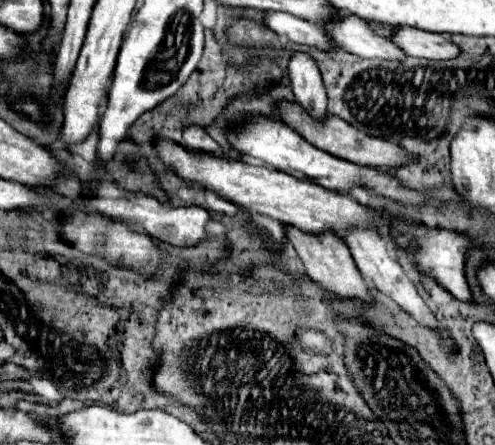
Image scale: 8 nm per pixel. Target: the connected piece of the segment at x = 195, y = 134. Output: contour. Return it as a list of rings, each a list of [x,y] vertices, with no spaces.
[[[184,126],[182,130],[182,140],[192,148],[192,150],[204,150],[204,152],[214,152],[222,154],[220,146],[210,138],[210,134],[202,126]]]

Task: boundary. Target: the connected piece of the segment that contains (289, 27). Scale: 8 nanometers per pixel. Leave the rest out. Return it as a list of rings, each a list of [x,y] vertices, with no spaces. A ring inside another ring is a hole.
[[[266,12],[264,14],[264,26],[276,32],[284,40],[292,40],[298,44],[308,44],[308,46],[318,46],[320,50],[328,50],[334,46],[324,30],[314,24],[306,22],[302,18],[294,18],[292,14],[282,14],[282,12]]]

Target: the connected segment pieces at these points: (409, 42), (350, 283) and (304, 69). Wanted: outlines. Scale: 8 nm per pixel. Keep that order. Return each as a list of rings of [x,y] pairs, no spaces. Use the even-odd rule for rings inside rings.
[[[398,26],[398,34],[388,40],[408,56],[448,60],[458,54],[458,46],[450,42],[448,34],[430,34],[412,26]]]
[[[284,226],[286,228],[286,236],[290,240],[290,244],[294,246],[298,258],[302,260],[308,276],[322,284],[326,290],[332,290],[336,294],[336,298],[360,298],[360,300],[372,300],[368,286],[364,284],[362,276],[358,274],[356,264],[352,264],[352,256],[350,250],[346,246],[346,242],[336,236],[334,232],[322,232],[322,234],[306,234],[294,226]]]
[[[292,52],[288,62],[288,74],[296,102],[302,104],[314,118],[326,116],[326,90],[318,64],[306,52]]]

